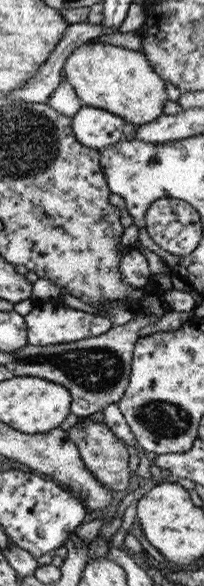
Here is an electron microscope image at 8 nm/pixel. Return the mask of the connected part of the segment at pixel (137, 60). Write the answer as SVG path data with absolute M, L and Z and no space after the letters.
M86 41L66 59L64 72L68 84L72 85L84 105L110 111L137 126L150 123L164 114L163 108L168 100L164 80L152 69L141 51Z

